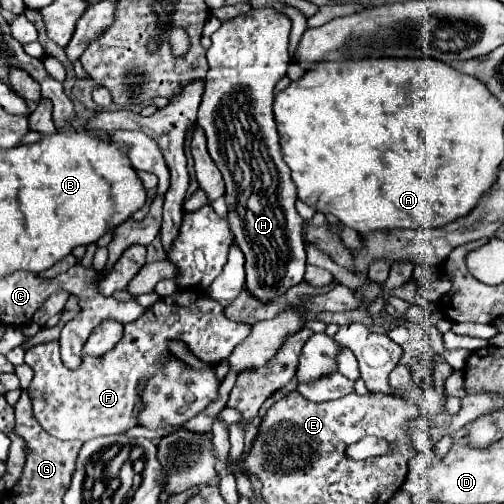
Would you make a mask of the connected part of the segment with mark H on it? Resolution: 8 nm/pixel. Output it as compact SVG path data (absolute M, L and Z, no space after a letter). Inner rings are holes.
M252 9L248 15L238 15L236 19L232 21L224 21L222 27L212 35L212 45L206 53L206 59L208 59L208 83L206 83L206 91L202 95L202 103L200 103L200 109L198 109L198 123L200 127L204 129L206 133L206 139L208 139L208 153L210 157L214 159L216 167L220 169L224 181L226 181L226 205L228 205L228 223L230 223L230 229L234 233L234 239L238 243L238 247L242 249L244 257L246 257L246 285L250 289L250 293L254 297L258 297L260 301L270 301L282 293L288 291L288 287L292 285L298 285L302 279L304 279L304 269L306 269L306 251L304 251L304 231L302 231L302 225L304 225L304 219L296 213L294 209L294 201L296 201L296 187L294 187L294 181L290 177L290 169L288 165L284 163L282 159L282 153L280 153L280 143L278 143L278 133L276 133L276 123L274 123L274 115L272 115L272 103L274 103L274 87L276 83L286 75L286 67L290 63L290 51L288 51L288 35L290 35L290 19L276 11L276 9Z

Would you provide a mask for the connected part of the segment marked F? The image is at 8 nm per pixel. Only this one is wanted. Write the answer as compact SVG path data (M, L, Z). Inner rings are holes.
M176 291L168 295L166 299L158 299L154 305L150 305L144 315L132 323L124 325L124 335L118 341L114 349L104 353L102 357L84 357L82 365L76 371L70 371L62 365L60 361L60 345L58 341L48 341L42 345L36 345L34 349L26 351L26 363L34 369L34 381L28 387L32 405L34 405L34 415L44 427L46 433L68 441L68 439L78 439L78 441L88 441L96 439L102 435L114 435L114 433L124 433L126 429L136 425L136 415L140 411L140 399L138 399L138 389L140 385L152 377L152 373L158 369L158 359L168 353L168 339L182 339L190 351L202 359L202 361L222 361L226 359L240 341L248 339L248 333L252 333L252 325L244 325L238 321L232 321L224 317L224 307L208 297L206 293L200 291Z

